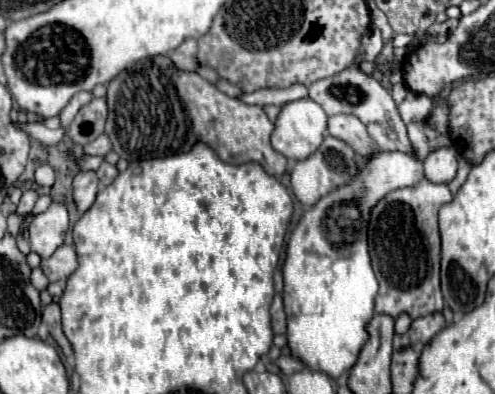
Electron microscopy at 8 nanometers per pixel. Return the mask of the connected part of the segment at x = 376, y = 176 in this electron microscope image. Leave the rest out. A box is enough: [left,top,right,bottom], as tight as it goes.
[283,152,423,378]

